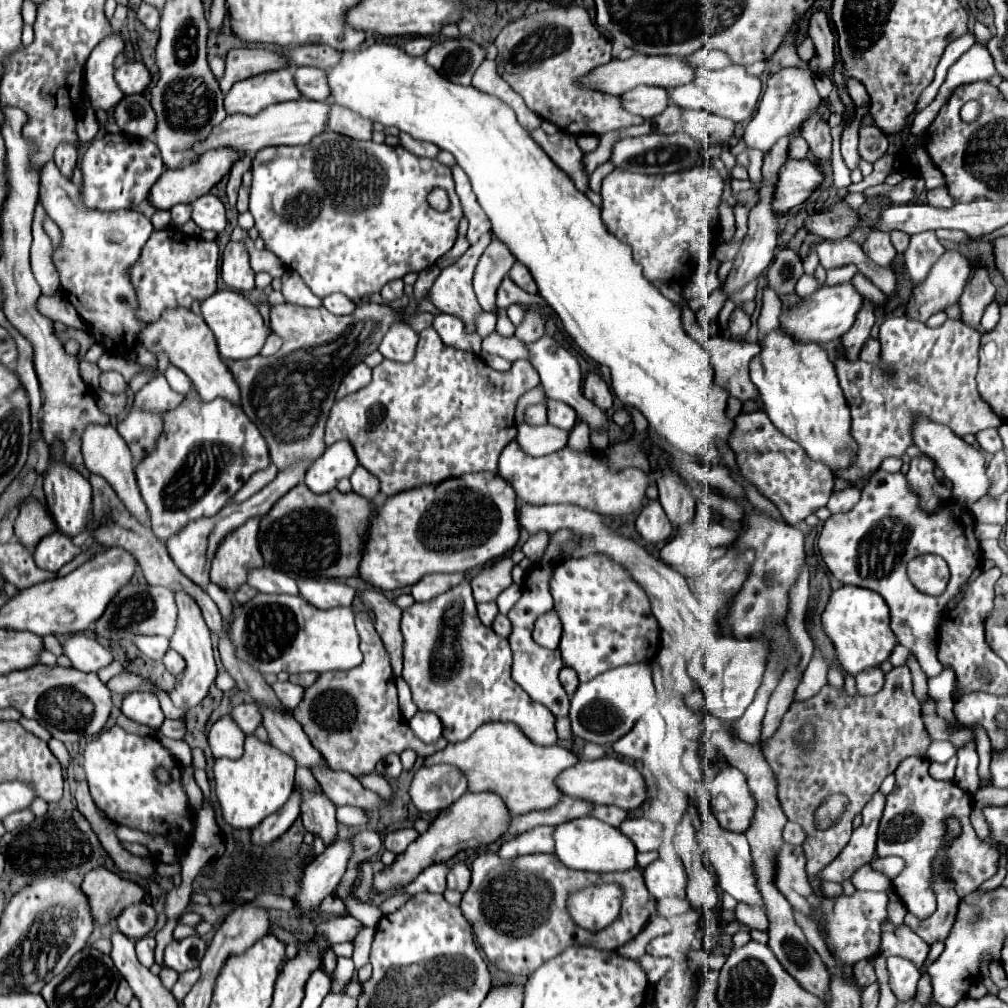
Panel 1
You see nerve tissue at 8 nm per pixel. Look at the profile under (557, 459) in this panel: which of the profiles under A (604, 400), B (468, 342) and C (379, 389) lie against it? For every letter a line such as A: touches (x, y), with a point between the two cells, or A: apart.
A: apart
B: apart
C: touches (501, 452)

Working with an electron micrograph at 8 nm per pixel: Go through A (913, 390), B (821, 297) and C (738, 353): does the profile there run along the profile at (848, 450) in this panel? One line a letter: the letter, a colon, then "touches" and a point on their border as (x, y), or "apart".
A: touches (851, 419)
B: touches (797, 341)
C: touches (753, 382)

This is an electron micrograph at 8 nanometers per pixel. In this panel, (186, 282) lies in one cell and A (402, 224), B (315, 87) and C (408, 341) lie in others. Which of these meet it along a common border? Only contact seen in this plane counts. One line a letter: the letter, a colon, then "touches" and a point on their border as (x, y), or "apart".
A: apart
B: apart
C: apart

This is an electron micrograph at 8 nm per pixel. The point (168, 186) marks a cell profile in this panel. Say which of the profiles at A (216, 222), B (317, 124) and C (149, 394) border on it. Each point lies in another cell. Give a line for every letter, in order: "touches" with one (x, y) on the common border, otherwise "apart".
A: touches (201, 196)
B: touches (223, 147)
C: apart

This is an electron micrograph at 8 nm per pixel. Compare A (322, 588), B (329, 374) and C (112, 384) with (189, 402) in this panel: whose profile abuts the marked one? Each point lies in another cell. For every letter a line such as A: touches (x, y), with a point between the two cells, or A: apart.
A: apart
B: touches (258, 430)
C: apart

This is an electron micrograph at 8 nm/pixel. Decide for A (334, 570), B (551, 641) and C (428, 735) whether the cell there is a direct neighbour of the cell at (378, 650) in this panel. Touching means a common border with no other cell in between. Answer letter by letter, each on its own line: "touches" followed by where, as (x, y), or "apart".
A: apart
B: apart
C: touches (418, 737)

